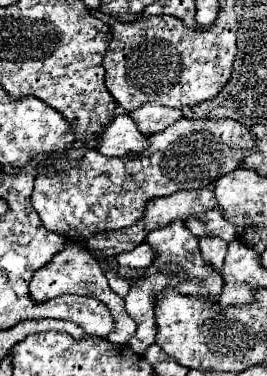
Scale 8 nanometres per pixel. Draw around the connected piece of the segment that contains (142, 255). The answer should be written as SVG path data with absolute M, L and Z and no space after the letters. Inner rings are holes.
M139 244L137 248L129 250L129 252L121 252L115 256L119 266L125 268L145 268L147 264L151 264L151 252L147 252L147 248L143 248L143 244Z

